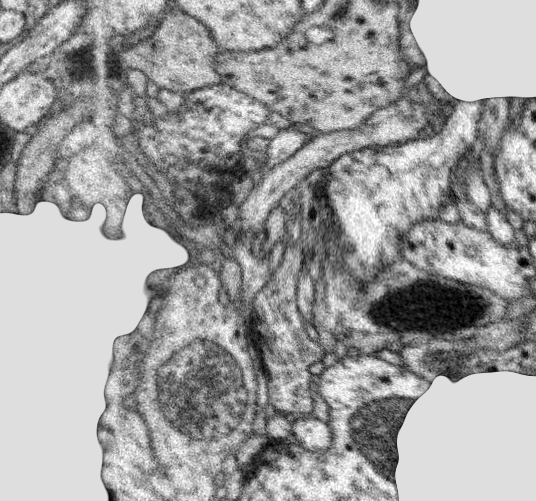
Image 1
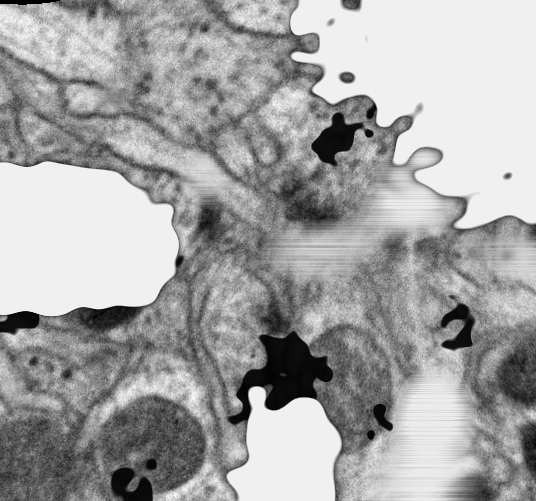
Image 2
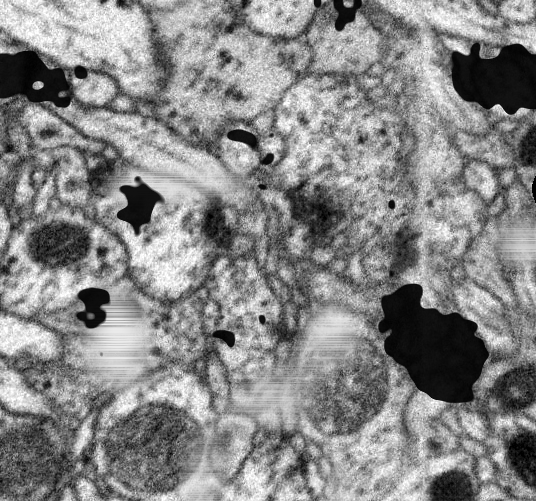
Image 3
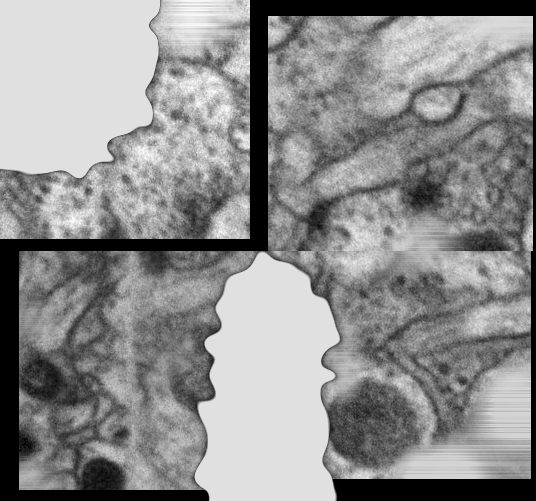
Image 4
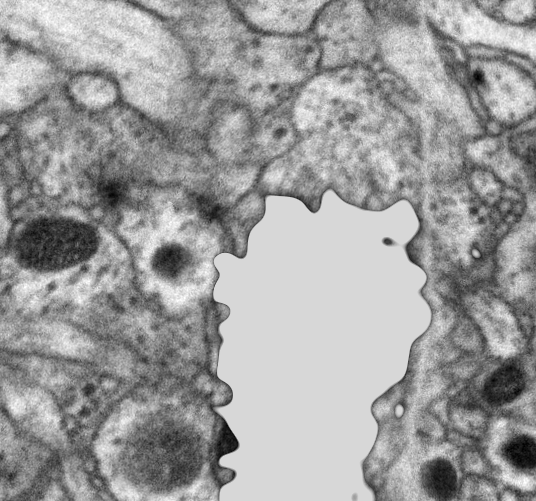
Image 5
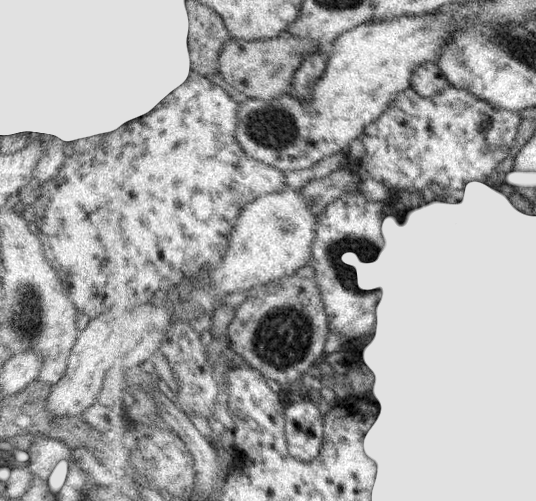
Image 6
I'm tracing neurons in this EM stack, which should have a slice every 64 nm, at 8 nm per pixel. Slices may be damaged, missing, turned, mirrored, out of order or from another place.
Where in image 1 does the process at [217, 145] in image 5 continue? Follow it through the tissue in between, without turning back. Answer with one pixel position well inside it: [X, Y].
[287, 142]

